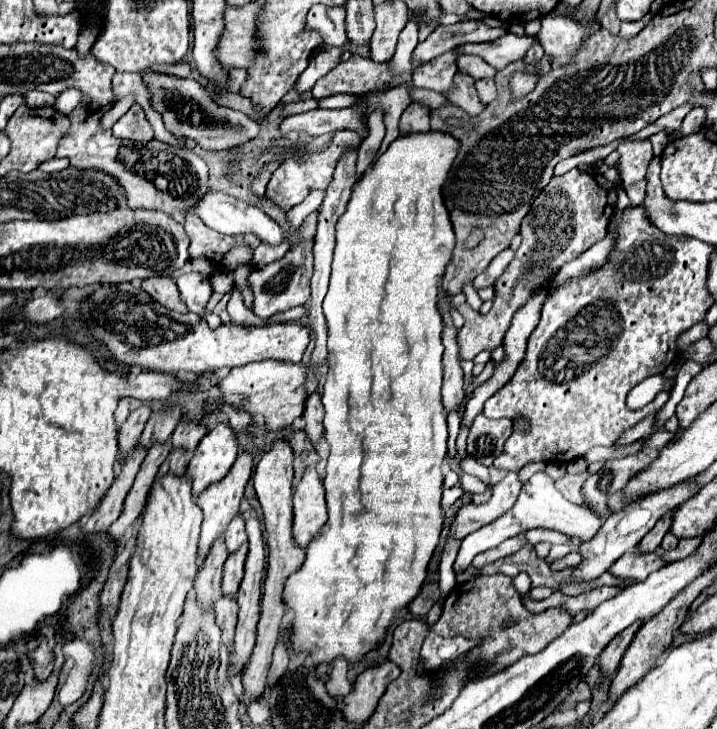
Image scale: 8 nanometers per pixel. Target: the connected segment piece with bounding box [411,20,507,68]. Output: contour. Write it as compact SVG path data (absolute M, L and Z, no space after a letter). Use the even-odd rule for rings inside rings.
M459 22L453 26L439 26L425 42L419 42L413 56L411 56L411 64L413 68L417 68L419 64L425 64L427 60L467 43L483 43L493 42L501 36L505 36L507 30L505 28L491 28L483 22Z

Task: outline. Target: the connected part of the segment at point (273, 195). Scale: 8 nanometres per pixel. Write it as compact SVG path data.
M341 130L341 132L335 132L333 134L333 140L329 142L327 148L323 148L321 152L295 152L291 158L287 158L271 176L269 184L267 184L267 198L281 206L281 210L289 210L293 206L297 206L299 202L303 202L303 198L315 190L315 188L327 188L329 182L331 182L331 176L333 176L333 170L335 170L335 164L341 156L341 152L347 148L347 146L359 146L361 144L361 138L357 132L351 132L351 130Z

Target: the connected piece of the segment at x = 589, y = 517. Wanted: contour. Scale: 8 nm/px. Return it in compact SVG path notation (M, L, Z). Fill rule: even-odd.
M537 472L533 474L521 488L521 494L515 502L515 506L505 514L501 516L499 520L495 520L493 524L487 524L483 528L479 528L477 532L471 532L469 536L463 538L461 542L461 550L457 554L457 560L453 564L453 570L455 574L461 574L469 564L471 560L479 554L479 552L485 552L489 548L495 548L497 544L501 544L503 540L507 538L513 538L513 536L521 536L523 532L531 530L531 528L551 528L551 530L557 530L557 532L563 532L567 536L577 536L581 540L591 540L591 536L595 536L595 532L601 528L601 520L587 508L587 506L575 506L571 504L569 500L563 498L563 494L555 488L555 482L545 474L545 472Z

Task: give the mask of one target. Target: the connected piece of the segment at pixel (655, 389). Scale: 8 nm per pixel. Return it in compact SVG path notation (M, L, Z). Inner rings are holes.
M651 376L651 378L645 378L641 384L637 384L629 396L627 396L627 406L631 410L639 410L643 406L647 406L659 392L671 392L675 386L675 380L671 378L665 378L665 376Z

